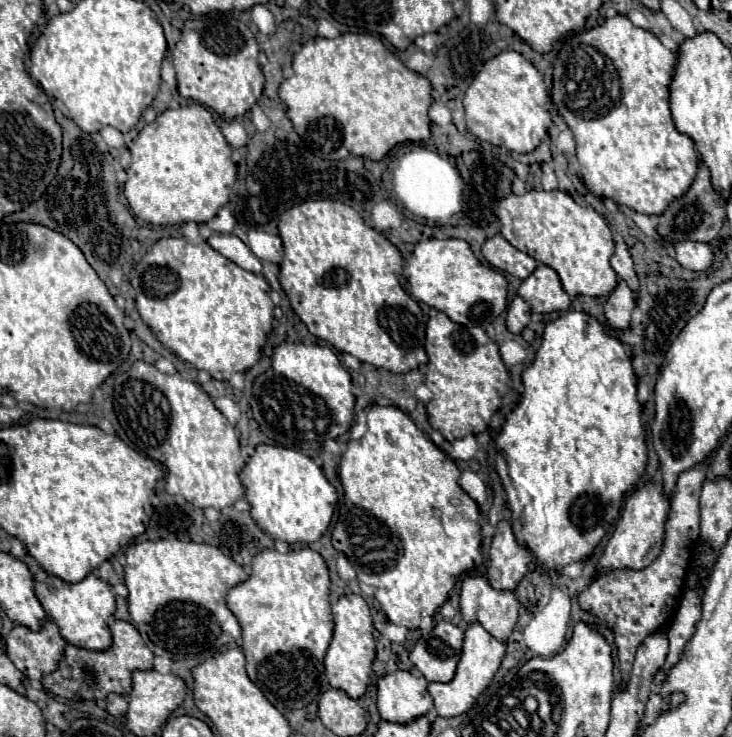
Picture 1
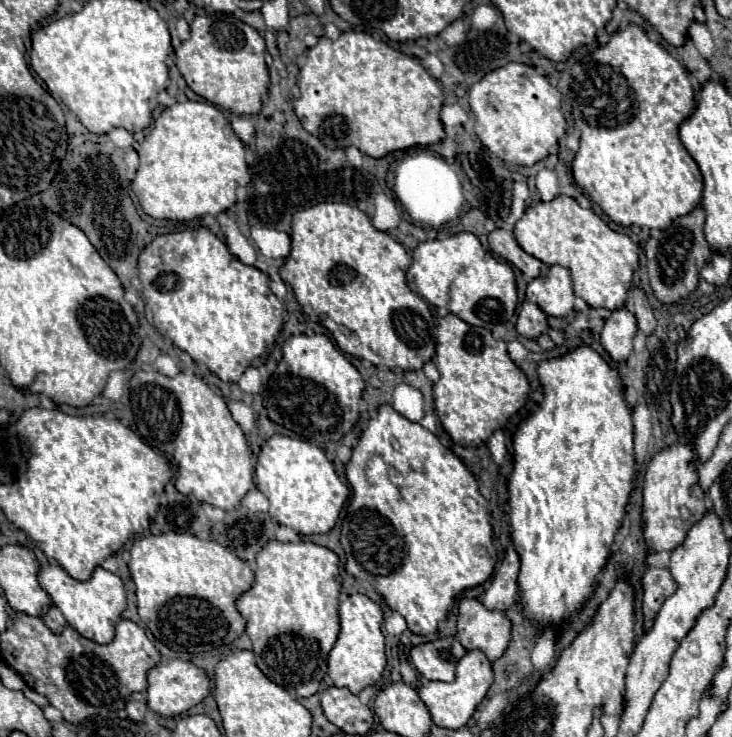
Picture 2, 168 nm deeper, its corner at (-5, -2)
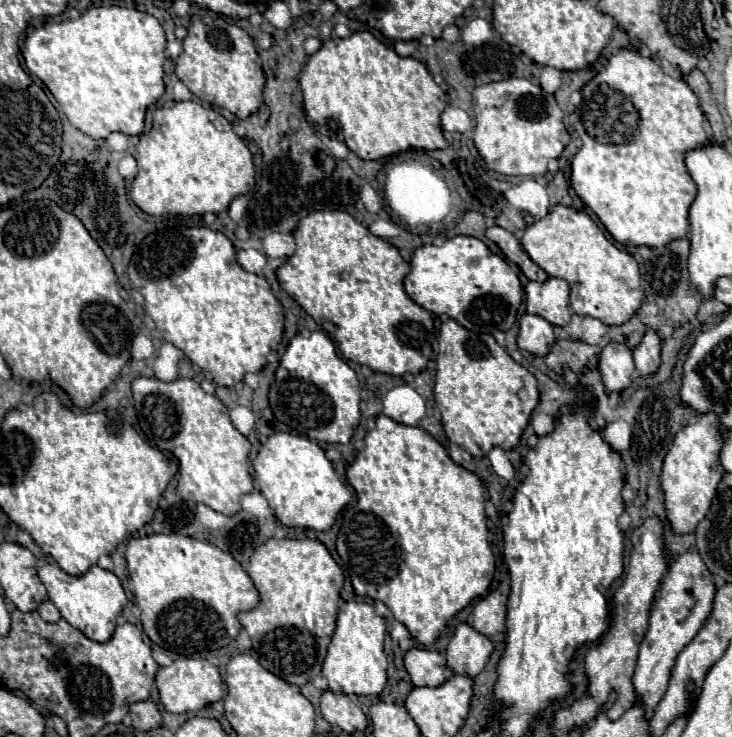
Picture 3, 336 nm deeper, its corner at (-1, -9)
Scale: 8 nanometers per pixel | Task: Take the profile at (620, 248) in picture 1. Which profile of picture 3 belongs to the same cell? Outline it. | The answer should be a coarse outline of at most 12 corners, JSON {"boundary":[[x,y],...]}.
{"boundary":[[648,330],[632,352],[640,376],[660,368],[660,340]]}

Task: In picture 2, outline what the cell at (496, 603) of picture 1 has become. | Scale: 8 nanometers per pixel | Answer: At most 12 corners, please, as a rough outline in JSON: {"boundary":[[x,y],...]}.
{"boundary":[[460,601],[460,643],[502,657],[512,621],[482,601]]}

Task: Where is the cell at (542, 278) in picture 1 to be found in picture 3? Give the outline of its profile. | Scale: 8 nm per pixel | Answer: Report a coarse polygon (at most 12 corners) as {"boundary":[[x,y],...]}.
{"boundary":[[562,278],[526,284],[526,312],[570,322],[570,286]]}

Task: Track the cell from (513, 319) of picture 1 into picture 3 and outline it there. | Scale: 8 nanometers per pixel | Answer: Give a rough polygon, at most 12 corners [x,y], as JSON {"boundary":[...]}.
{"boundary":[[540,316],[520,318],[518,346],[546,356],[556,338]]}

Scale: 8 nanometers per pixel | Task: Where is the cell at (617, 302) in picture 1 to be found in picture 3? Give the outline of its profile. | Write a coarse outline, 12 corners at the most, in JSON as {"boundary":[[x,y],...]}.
{"boundary":[[608,344],[598,356],[606,392],[632,384],[634,360],[624,344]]}

